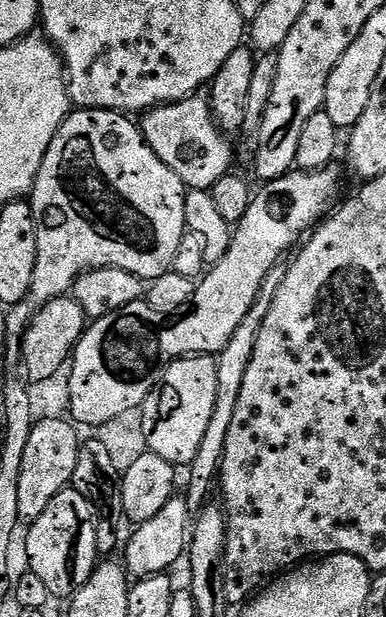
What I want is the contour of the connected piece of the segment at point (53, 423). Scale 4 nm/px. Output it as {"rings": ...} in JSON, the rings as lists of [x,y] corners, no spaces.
{"rings":[[[65,417],[43,419],[36,422],[31,431],[31,439],[27,439],[27,451],[23,451],[23,467],[19,467],[19,515],[22,522],[31,523],[47,511],[51,499],[70,488],[75,475],[75,463],[79,463],[79,451],[83,444],[82,438],[77,438],[78,426]]]}

